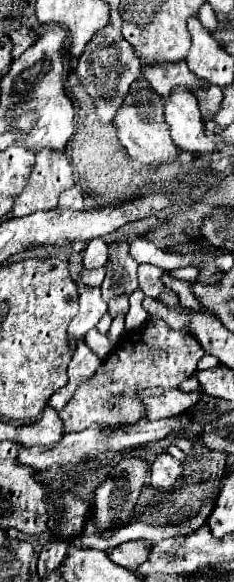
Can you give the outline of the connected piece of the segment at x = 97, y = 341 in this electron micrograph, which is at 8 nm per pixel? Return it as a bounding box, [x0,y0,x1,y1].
[85,329,114,359]

